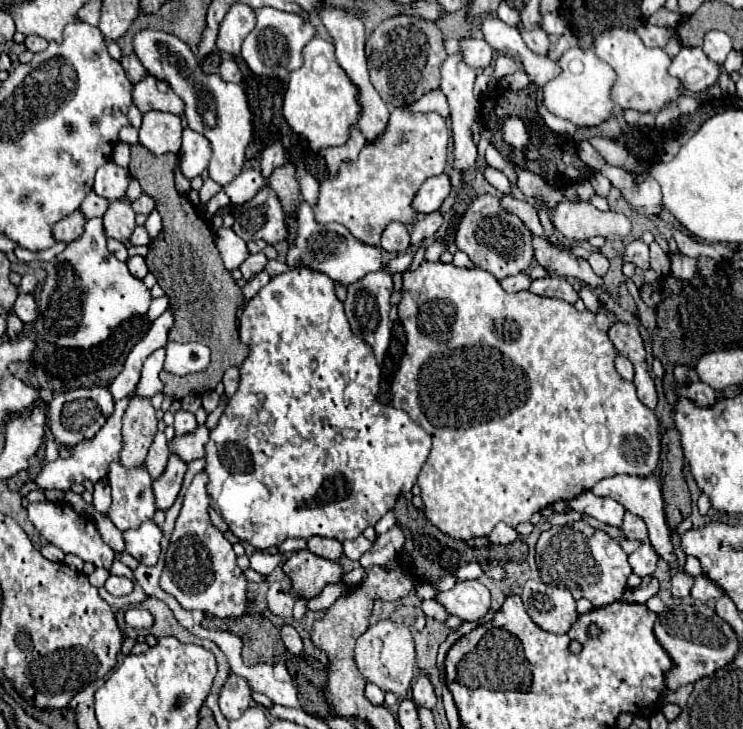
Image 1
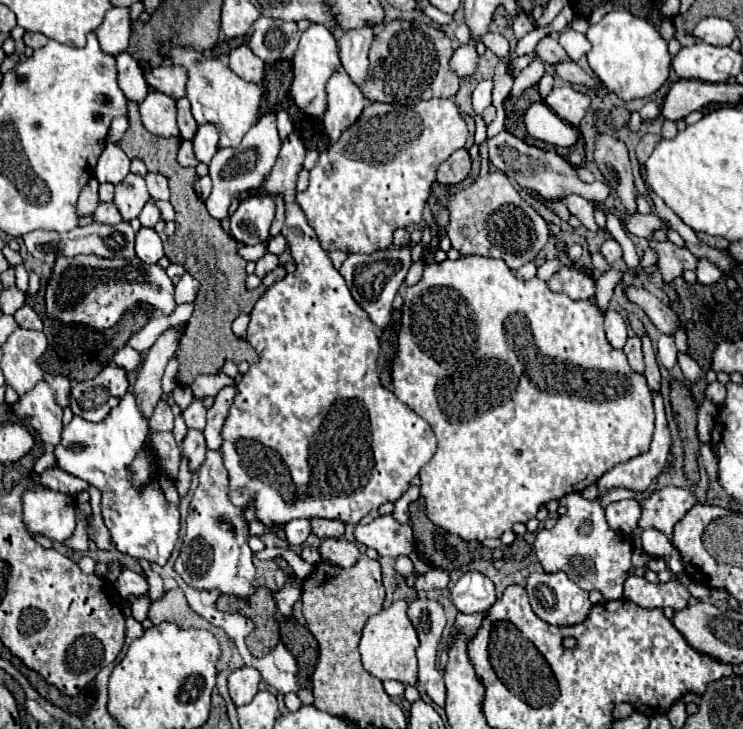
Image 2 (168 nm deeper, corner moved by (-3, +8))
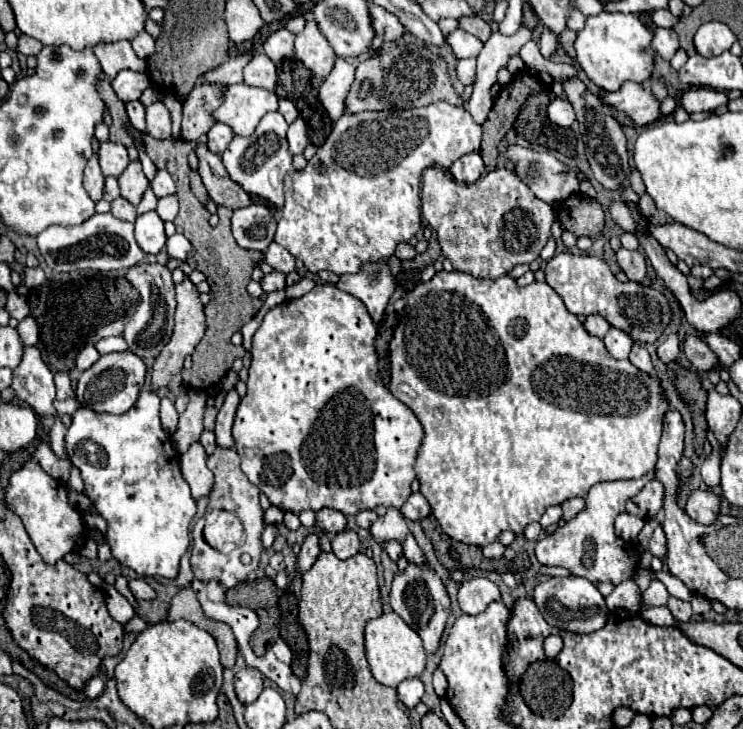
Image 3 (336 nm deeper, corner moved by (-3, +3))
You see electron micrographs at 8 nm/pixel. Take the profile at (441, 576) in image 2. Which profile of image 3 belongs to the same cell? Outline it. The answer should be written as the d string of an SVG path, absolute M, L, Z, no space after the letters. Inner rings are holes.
M393 611L383 613L381 617L367 623L365 653L367 653L367 661L373 677L387 687L397 687L401 681L409 677L419 677L425 669L425 659L427 659L421 637Z

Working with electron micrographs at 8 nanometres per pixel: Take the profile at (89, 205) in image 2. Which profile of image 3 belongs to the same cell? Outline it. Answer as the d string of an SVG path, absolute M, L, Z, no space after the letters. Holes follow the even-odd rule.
M93 155L87 165L85 165L85 179L83 179L83 185L89 193L89 197L93 201L99 201L101 195L103 195L103 185L105 185L105 177L101 173L101 167L99 167L99 161L97 161L97 155Z

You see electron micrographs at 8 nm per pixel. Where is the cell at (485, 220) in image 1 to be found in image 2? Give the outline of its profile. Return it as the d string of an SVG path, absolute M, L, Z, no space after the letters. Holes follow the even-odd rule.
M501 172L477 178L471 186L457 192L455 196L437 188L439 186L435 186L437 198L451 198L447 236L451 238L451 246L457 248L463 256L475 254L487 258L501 258L511 270L515 270L525 262L533 262L549 240L547 222L521 198L509 178Z

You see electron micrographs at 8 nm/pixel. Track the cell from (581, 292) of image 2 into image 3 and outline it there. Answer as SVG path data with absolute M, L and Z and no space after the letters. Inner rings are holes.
M557 253L545 265L545 281L559 293L565 307L573 315L601 315L613 327L619 327L631 339L641 343L655 343L667 325L673 319L669 297L663 291L653 287L643 287L641 283L621 283L611 273L609 265L593 255L577 255L577 253Z

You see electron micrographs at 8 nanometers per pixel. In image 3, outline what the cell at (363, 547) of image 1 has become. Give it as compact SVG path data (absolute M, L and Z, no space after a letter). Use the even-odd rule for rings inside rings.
M389 507L385 515L377 517L377 521L371 525L369 531L383 545L389 539L395 539L401 543L409 529L407 529L407 523L405 523L405 517L401 515L401 511L395 507Z

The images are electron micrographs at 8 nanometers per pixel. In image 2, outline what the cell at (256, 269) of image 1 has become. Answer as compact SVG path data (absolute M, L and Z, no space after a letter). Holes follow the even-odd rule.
M267 252L263 258L259 258L257 262L257 268L255 268L255 274L259 276L259 278L263 278L267 272L271 272L271 270L275 270L277 266L279 266L279 258L275 256L275 254L271 254L271 252Z

